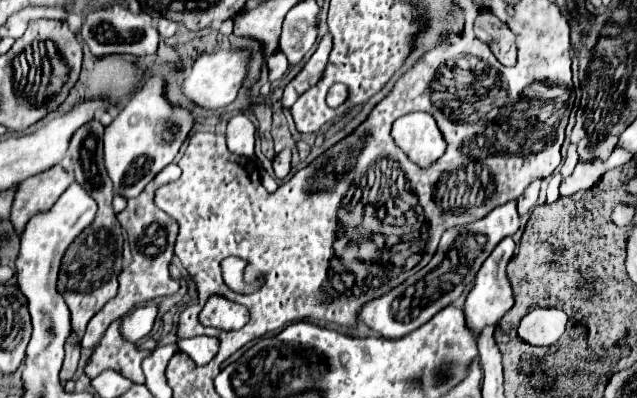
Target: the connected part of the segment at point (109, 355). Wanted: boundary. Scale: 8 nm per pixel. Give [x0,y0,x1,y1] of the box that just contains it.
[84,320,150,382]

